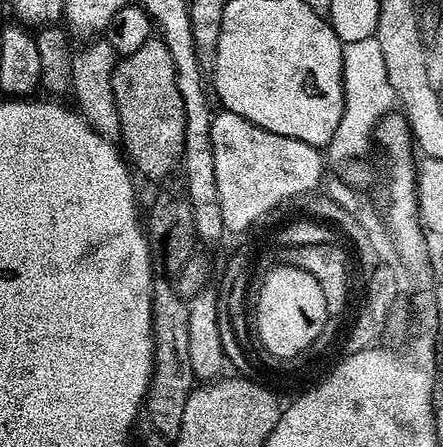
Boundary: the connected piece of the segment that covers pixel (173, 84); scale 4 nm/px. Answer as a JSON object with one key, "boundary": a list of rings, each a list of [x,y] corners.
{"boundary":[[[152,36],[148,42],[141,44],[141,48],[137,48],[137,52],[124,54],[116,61],[113,96],[117,100],[119,138],[130,165],[138,173],[140,170],[151,182],[165,181],[174,170],[176,173],[180,169],[183,160],[185,104],[181,102],[181,92],[177,90],[177,72],[173,68],[173,56],[169,56],[169,48],[162,38]]]}

